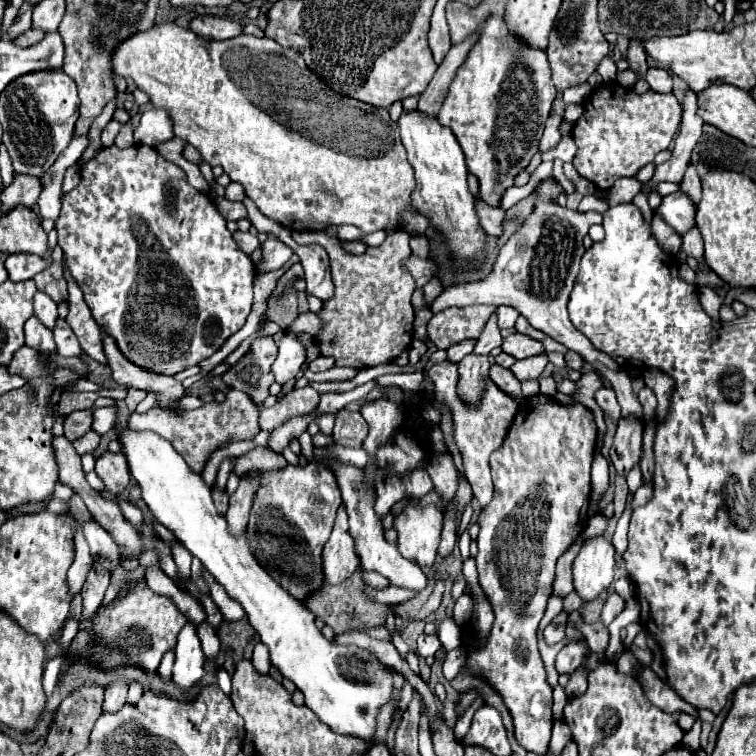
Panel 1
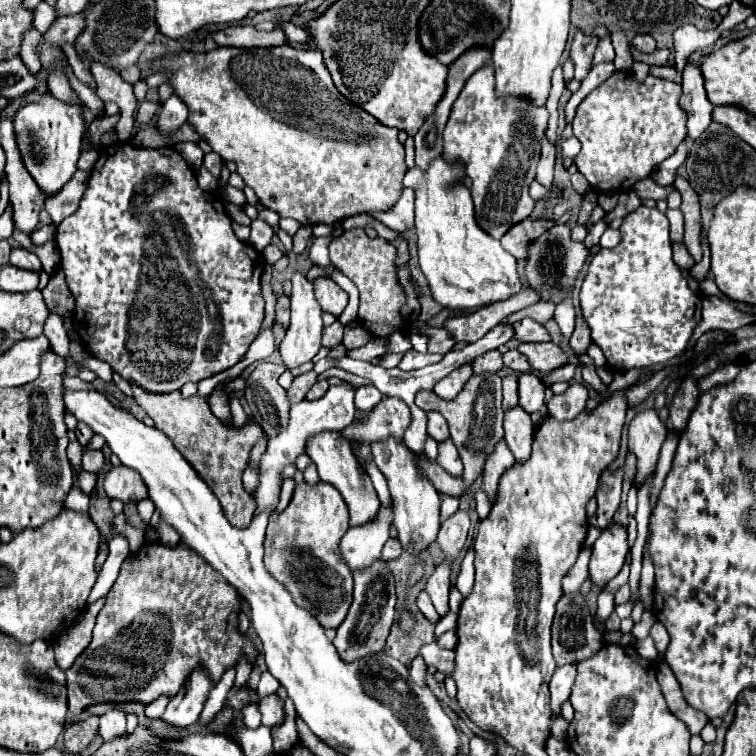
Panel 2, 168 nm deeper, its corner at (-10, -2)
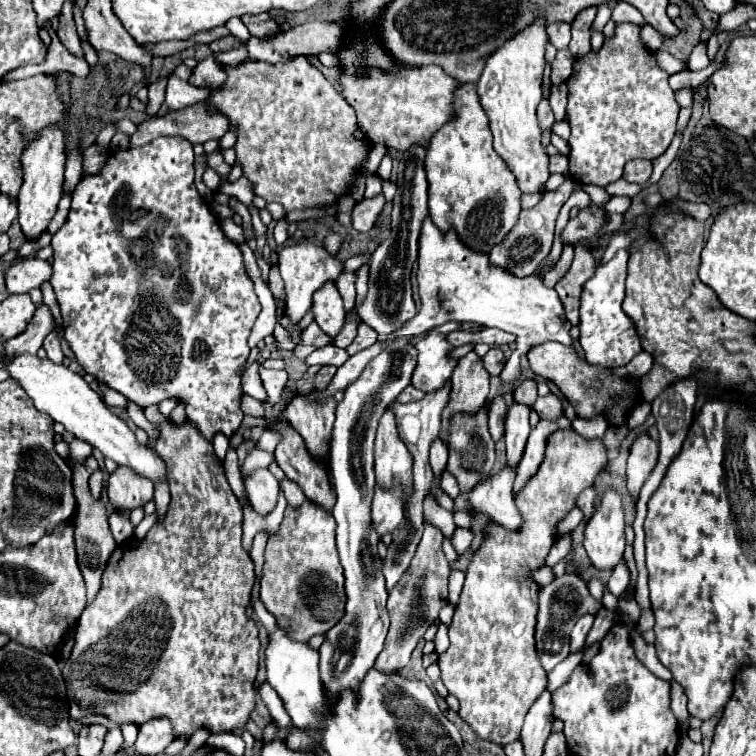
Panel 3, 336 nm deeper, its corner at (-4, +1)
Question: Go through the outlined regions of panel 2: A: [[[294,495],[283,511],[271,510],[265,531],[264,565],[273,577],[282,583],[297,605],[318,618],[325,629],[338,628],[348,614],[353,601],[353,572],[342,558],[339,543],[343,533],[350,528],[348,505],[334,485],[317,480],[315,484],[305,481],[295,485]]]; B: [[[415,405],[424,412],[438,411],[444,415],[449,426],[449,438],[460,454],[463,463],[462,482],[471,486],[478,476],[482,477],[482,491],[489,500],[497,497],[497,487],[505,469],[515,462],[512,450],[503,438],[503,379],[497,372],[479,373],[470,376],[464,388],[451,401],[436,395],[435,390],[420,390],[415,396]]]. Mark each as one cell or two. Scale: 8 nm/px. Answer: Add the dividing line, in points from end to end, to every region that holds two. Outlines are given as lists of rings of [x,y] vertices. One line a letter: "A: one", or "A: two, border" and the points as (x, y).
A: one
B: two, border (502, 438), (484, 457), (480, 468), (481, 475)

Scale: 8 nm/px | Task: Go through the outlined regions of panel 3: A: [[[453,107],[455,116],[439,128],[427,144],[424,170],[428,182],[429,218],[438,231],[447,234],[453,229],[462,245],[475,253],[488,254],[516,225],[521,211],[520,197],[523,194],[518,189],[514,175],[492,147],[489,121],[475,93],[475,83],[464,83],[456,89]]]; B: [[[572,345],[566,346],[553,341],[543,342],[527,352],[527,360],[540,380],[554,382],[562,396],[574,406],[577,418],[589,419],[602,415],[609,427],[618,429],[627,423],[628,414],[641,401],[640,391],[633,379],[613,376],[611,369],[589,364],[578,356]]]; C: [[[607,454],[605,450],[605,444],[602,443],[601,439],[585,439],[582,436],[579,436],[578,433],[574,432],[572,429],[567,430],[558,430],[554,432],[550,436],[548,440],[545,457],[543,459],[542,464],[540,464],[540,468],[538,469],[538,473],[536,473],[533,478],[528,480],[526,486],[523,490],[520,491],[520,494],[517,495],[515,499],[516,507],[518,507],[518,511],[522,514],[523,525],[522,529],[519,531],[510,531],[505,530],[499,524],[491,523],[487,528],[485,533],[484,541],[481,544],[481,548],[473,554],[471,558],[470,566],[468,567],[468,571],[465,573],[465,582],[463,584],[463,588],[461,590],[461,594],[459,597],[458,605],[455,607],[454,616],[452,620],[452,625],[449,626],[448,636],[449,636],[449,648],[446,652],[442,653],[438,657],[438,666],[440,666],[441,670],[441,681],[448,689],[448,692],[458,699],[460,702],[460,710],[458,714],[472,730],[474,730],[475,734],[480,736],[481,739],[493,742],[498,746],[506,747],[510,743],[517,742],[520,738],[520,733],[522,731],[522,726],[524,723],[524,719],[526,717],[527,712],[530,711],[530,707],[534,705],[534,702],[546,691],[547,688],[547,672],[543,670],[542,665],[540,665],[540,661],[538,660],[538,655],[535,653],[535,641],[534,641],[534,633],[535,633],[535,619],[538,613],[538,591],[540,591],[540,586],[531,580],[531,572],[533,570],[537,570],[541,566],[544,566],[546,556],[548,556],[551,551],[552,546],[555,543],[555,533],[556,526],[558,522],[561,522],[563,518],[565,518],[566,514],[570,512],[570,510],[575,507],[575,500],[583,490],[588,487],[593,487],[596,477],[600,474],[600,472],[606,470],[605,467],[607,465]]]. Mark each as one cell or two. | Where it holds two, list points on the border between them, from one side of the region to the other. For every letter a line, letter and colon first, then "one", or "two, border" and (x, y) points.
A: one
B: one
C: one

